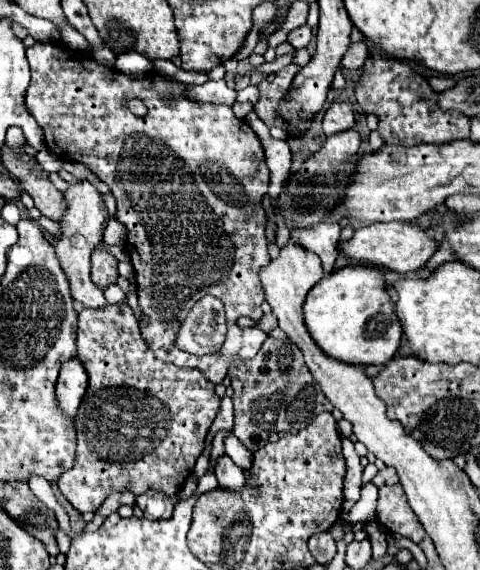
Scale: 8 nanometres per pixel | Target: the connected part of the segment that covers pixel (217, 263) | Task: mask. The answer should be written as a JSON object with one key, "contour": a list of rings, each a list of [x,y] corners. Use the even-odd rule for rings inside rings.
{"contour":[[[35,43],[33,47],[27,49],[27,61],[31,65],[31,83],[29,83],[29,89],[25,93],[25,107],[27,111],[35,117],[35,121],[39,123],[39,127],[43,129],[45,133],[45,145],[49,151],[53,151],[57,157],[65,159],[65,161],[75,161],[75,163],[83,163],[87,169],[91,169],[101,181],[105,181],[109,187],[111,187],[111,193],[113,197],[117,199],[117,221],[121,221],[127,229],[127,247],[129,247],[129,257],[131,257],[131,263],[135,267],[135,281],[137,281],[137,295],[139,295],[139,307],[143,311],[143,317],[141,317],[141,337],[145,339],[145,343],[149,345],[149,349],[155,353],[157,359],[161,361],[169,361],[177,367],[197,367],[205,373],[205,377],[213,383],[221,383],[223,377],[229,373],[229,367],[233,363],[233,357],[239,357],[241,361],[251,361],[267,333],[263,333],[257,323],[259,319],[263,317],[261,313],[261,303],[263,303],[263,291],[261,291],[261,281],[257,279],[257,271],[269,263],[269,253],[267,253],[267,237],[265,237],[265,227],[267,227],[267,219],[265,219],[265,211],[261,207],[261,197],[267,193],[267,185],[269,185],[269,169],[265,165],[265,155],[263,155],[263,147],[261,147],[261,141],[259,137],[253,133],[253,129],[235,117],[235,113],[231,111],[231,107],[227,105],[211,105],[211,103],[195,103],[191,99],[187,99],[183,95],[183,89],[185,85],[183,83],[177,83],[177,81],[171,81],[171,79],[165,79],[157,73],[151,73],[151,75],[145,75],[145,77],[139,77],[139,79],[133,79],[133,77],[127,77],[127,75],[121,75],[121,71],[117,69],[111,69],[111,67],[101,67],[99,63],[95,63],[91,59],[91,55],[87,51],[73,51],[69,49],[67,45],[63,43]],[[129,99],[141,99],[145,103],[145,107],[149,109],[145,117],[135,117],[129,109],[127,109],[127,101]],[[205,295],[215,295],[223,301],[225,305],[225,313],[227,313],[227,337],[225,337],[225,343],[221,345],[219,353],[213,353],[213,355],[189,355],[177,347],[173,347],[173,331],[177,331],[177,323],[181,323],[181,319],[185,319],[185,315],[189,313],[189,309],[193,307],[193,303],[197,303],[197,299],[205,297]],[[241,315],[247,315],[253,319],[253,327],[249,329],[239,329],[235,325],[235,319],[241,317]]]}

